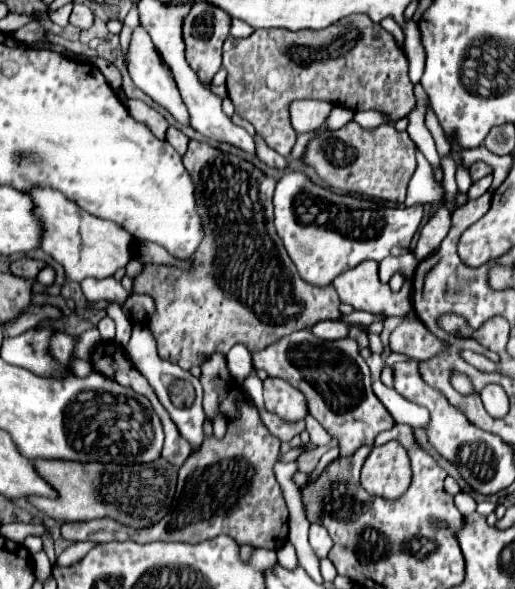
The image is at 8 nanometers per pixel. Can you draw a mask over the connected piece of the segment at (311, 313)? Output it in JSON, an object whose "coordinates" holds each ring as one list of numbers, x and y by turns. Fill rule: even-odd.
{"coordinates":[[191,140,189,150,183,156,183,164,195,182,195,196,199,204,199,214,207,222,211,222,211,230,207,228,205,240,199,250,191,258,195,264,193,270,181,272,175,266,165,264,147,264,145,270,135,278,135,292,149,294,155,300,157,312,149,322,149,328,159,340,159,356,189,370,193,366,201,366,213,352,227,354,235,344,245,344,251,352,259,352,269,344,297,332,315,326,323,320,341,320,339,312,339,296,333,286,313,286,305,282,299,274,287,250,273,230,273,190,275,180,267,178,253,164,227,156,205,142],[287,296,291,298,291,306,295,310,287,310]]}

